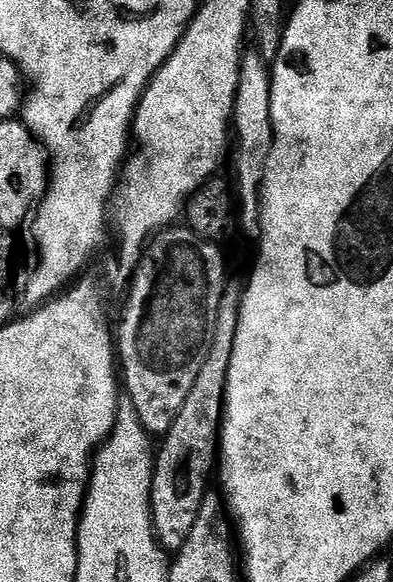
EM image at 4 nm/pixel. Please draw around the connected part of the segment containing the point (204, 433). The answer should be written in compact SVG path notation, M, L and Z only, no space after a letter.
M221 330L212 333L212 349L208 349L208 357L204 365L200 365L196 382L184 400L184 409L176 413L176 421L172 421L168 433L161 436L154 456L150 512L154 518L154 533L170 553L178 552L188 533L192 533L192 525L196 525L196 517L208 494L206 486L210 483L210 474L213 476L216 471L222 406L226 403L228 365L232 361L234 344L229 334L222 334Z

